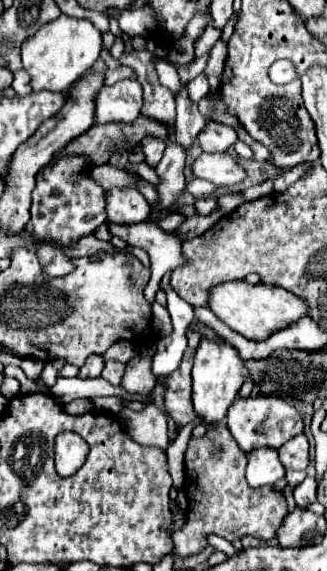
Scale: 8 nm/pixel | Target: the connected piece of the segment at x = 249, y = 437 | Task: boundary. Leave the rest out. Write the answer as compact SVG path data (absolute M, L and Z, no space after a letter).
M261 396L237 398L227 412L227 426L245 454L265 446L281 448L287 440L303 432L303 420L289 402L285 402L283 398L261 398Z

